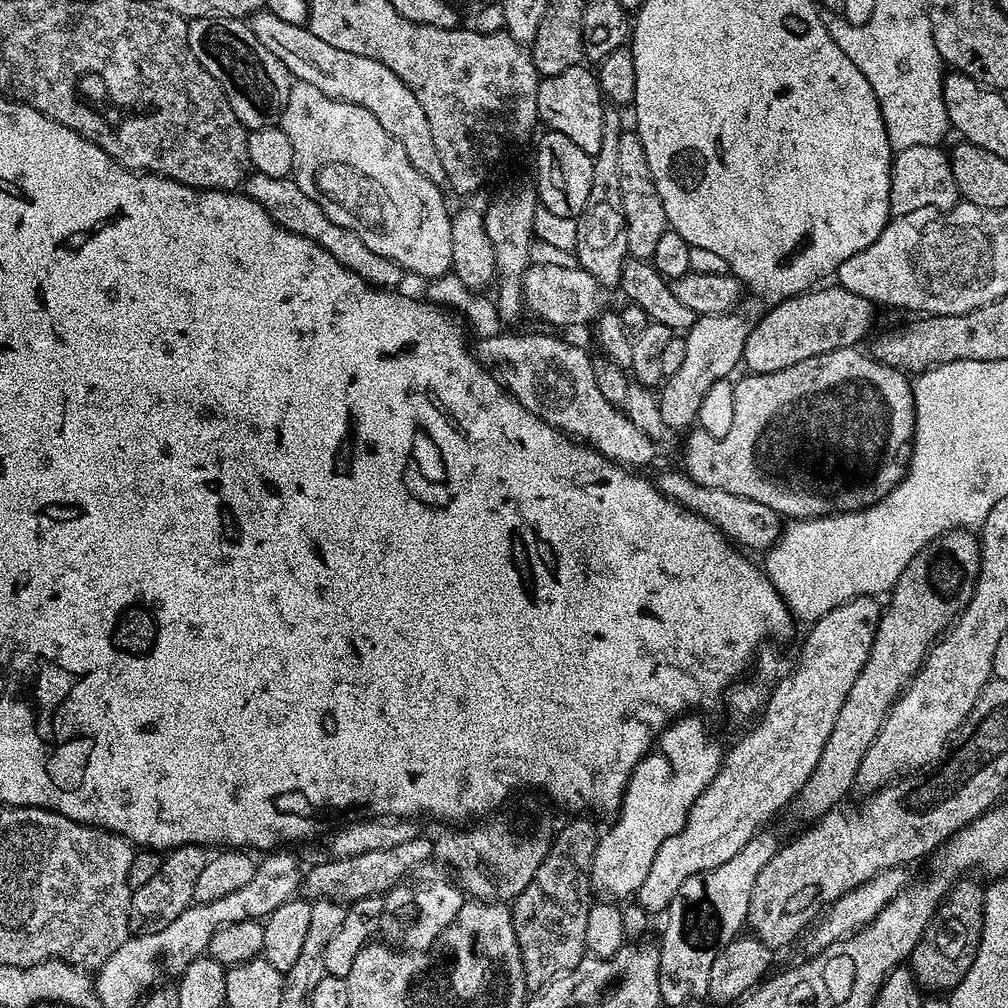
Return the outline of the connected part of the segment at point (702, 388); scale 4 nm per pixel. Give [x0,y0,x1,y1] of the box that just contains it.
[658,316,748,433]

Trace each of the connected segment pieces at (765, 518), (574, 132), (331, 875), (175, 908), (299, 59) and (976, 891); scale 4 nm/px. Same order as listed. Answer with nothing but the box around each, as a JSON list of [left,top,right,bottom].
[[654,469,784,552],[536,63,606,157],[302,836,434,906],[128,844,209,933],[250,10,447,185],[910,878,986,993]]

